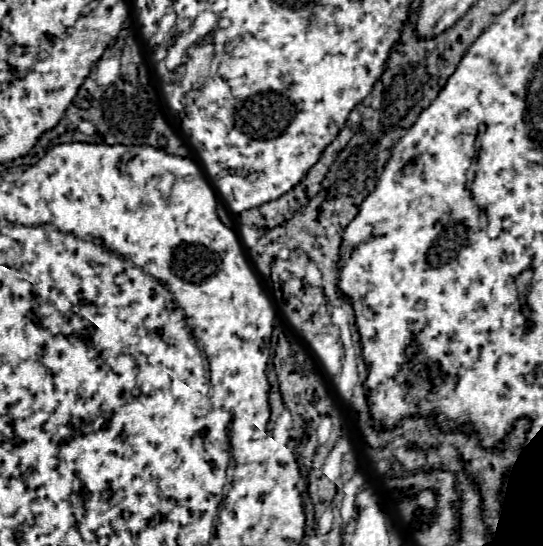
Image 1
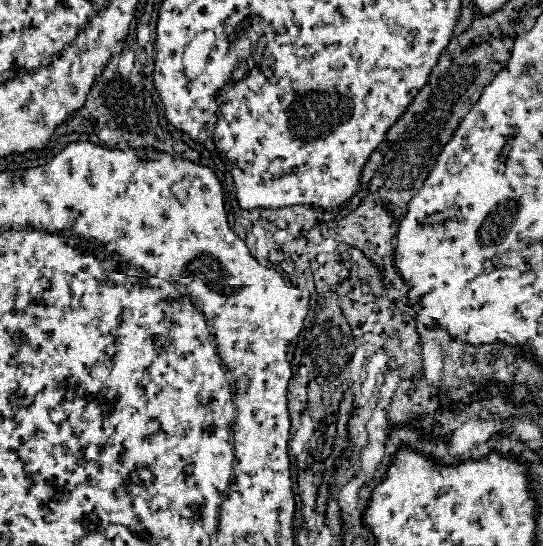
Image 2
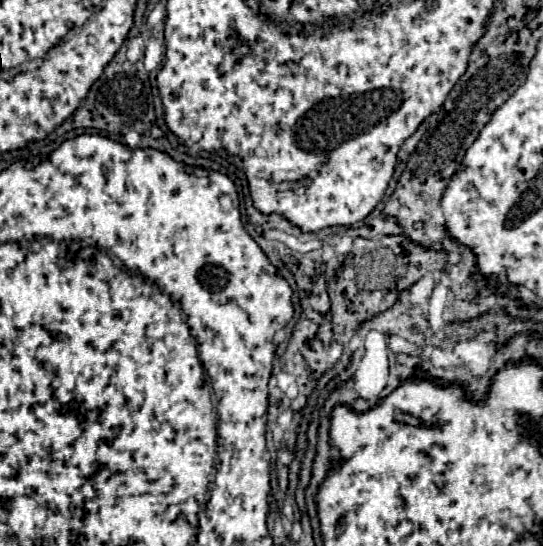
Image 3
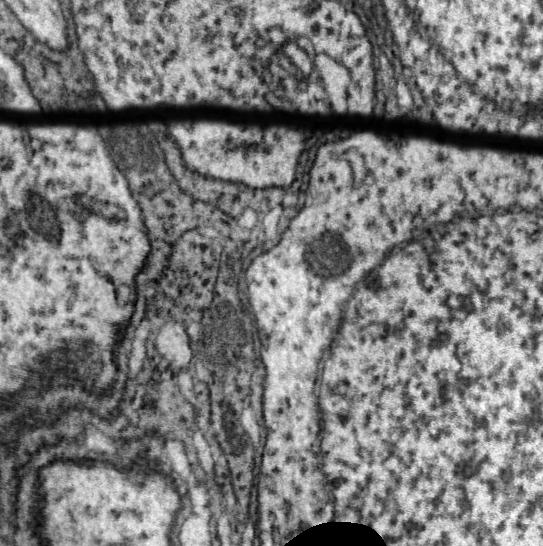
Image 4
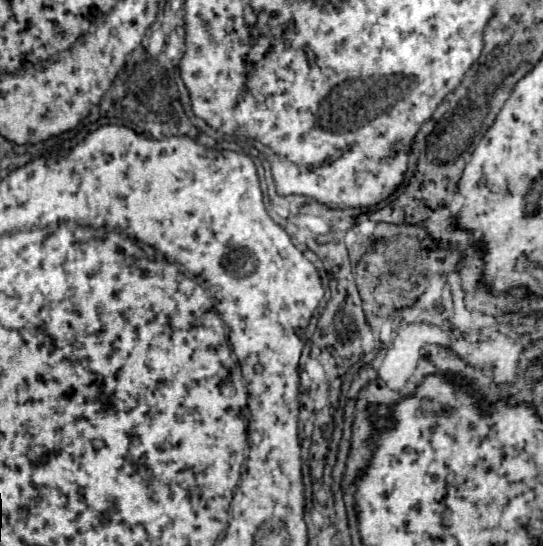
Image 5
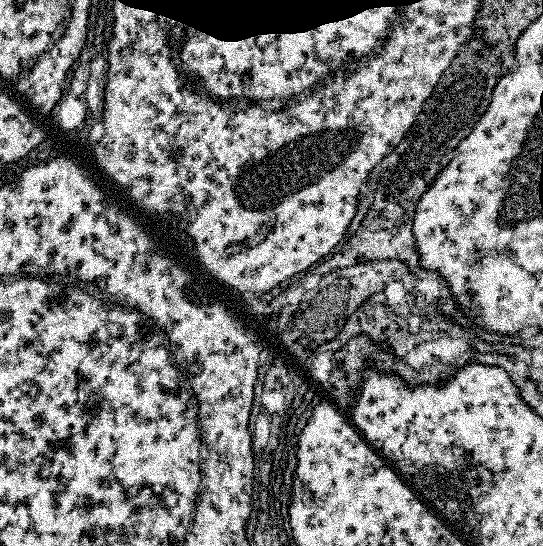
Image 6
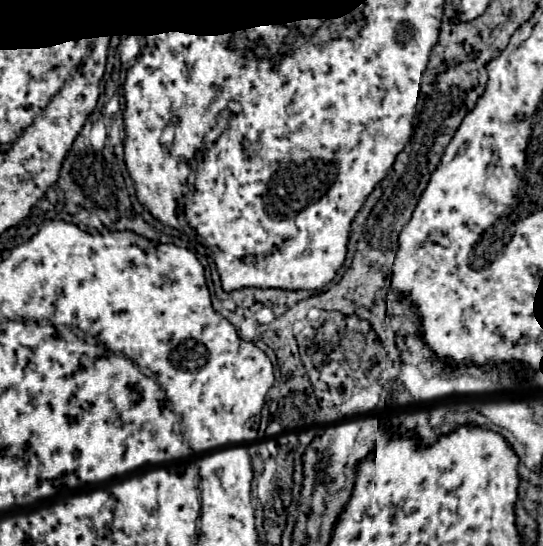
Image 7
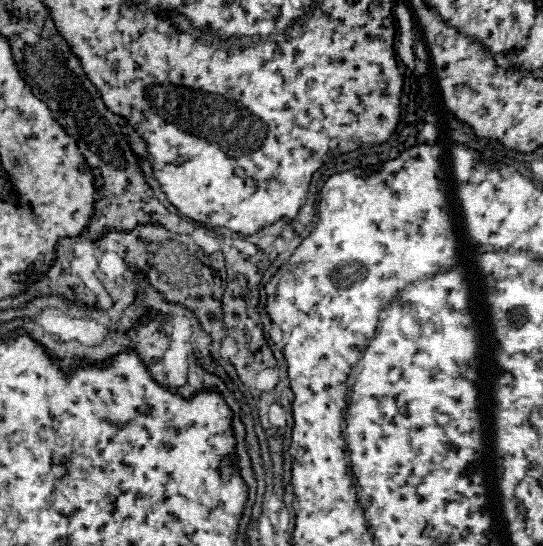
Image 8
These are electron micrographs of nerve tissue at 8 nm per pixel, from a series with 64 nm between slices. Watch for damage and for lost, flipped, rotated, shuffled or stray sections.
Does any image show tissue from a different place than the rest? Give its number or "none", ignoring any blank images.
none

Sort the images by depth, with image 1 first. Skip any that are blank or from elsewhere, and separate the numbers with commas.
1, 4, 2, 7, 5, 3, 8, 6

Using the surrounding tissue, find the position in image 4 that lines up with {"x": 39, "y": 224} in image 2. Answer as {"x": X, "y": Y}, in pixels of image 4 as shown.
{"x": 493, "y": 207}

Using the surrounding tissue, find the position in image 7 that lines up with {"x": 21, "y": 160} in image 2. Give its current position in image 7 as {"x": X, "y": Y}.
{"x": 0, "y": 245}

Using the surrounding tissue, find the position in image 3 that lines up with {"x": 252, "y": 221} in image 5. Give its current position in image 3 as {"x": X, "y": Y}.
{"x": 228, "y": 236}

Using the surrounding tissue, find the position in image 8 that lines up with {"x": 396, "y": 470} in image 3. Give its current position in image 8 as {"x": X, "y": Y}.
{"x": 153, "y": 469}

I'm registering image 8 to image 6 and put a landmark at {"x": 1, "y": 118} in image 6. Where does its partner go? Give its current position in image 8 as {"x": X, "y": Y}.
{"x": 505, "y": 89}

